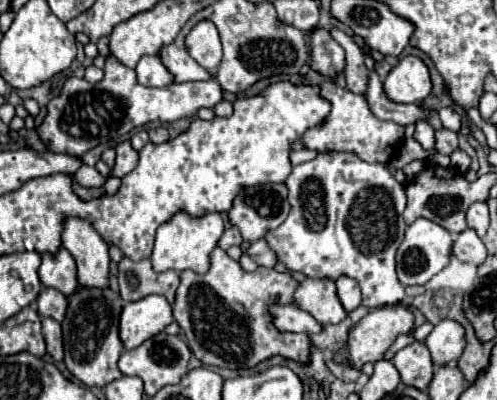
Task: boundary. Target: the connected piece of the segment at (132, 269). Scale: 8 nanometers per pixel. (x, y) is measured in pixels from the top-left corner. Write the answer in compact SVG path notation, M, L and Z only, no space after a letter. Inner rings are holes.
M123 257L119 261L117 279L119 279L119 295L123 297L123 301L139 301L153 293L173 301L179 283L179 275L175 271L155 273L149 259L131 261L129 257Z

